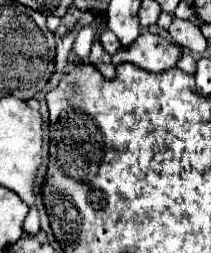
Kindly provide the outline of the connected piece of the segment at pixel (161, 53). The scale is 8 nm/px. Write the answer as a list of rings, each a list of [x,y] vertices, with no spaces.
[[[143,33],[129,47],[119,47],[113,55],[113,65],[133,63],[145,71],[159,73],[175,67],[181,57],[181,49],[155,33]]]

